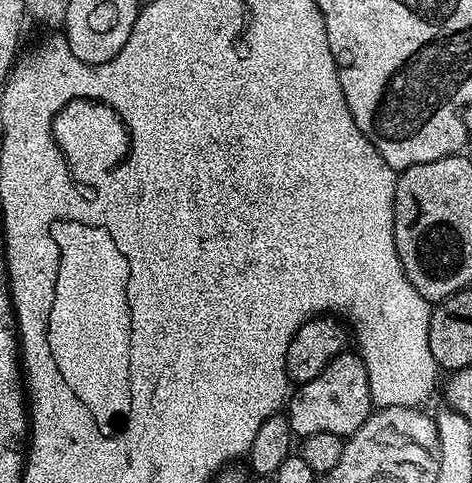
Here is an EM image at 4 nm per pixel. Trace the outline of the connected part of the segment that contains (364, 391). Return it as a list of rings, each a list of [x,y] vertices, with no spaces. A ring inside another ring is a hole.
[[[357,353],[337,355],[320,374],[312,377],[312,381],[301,384],[288,399],[290,427],[294,431],[295,436],[298,437],[315,435],[316,433],[336,433],[343,437],[349,437],[353,435],[356,429],[360,429],[360,425],[364,425],[364,421],[370,416],[371,410],[372,404],[370,401],[368,373],[366,372],[366,366],[362,364],[361,355]]]

